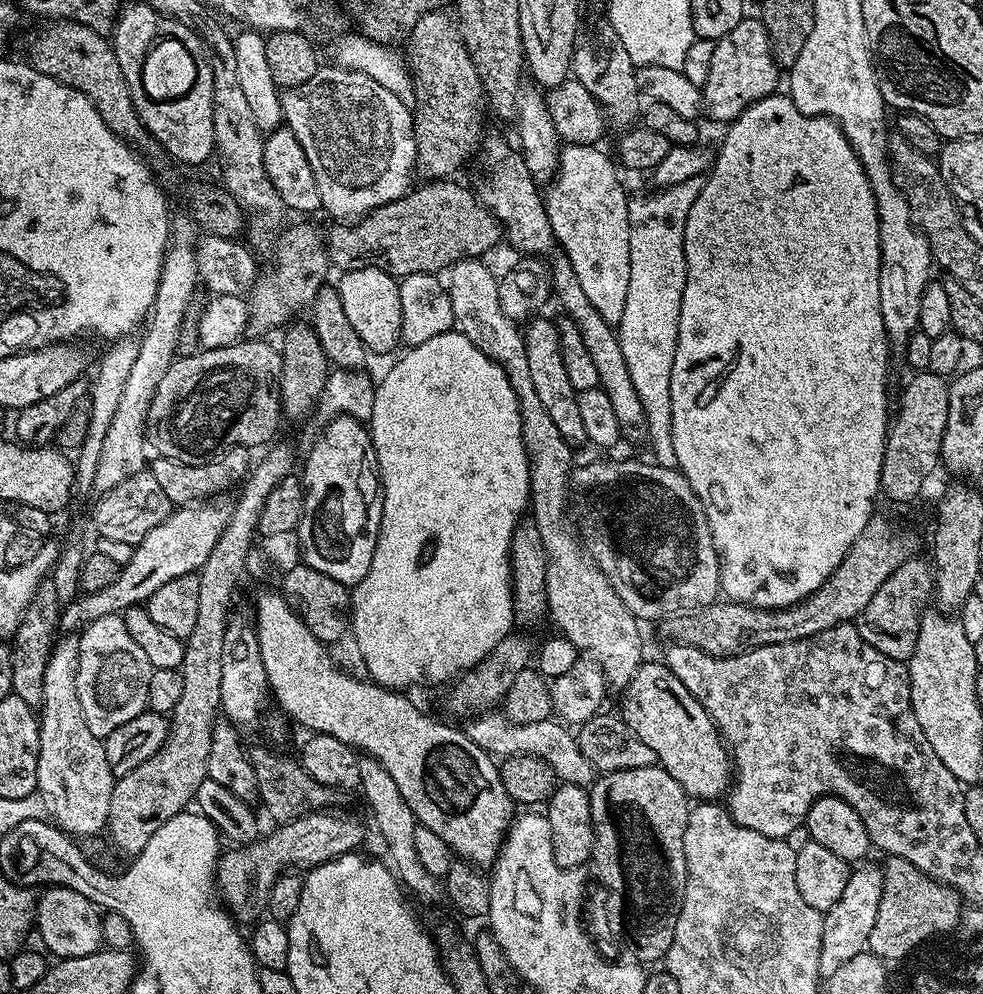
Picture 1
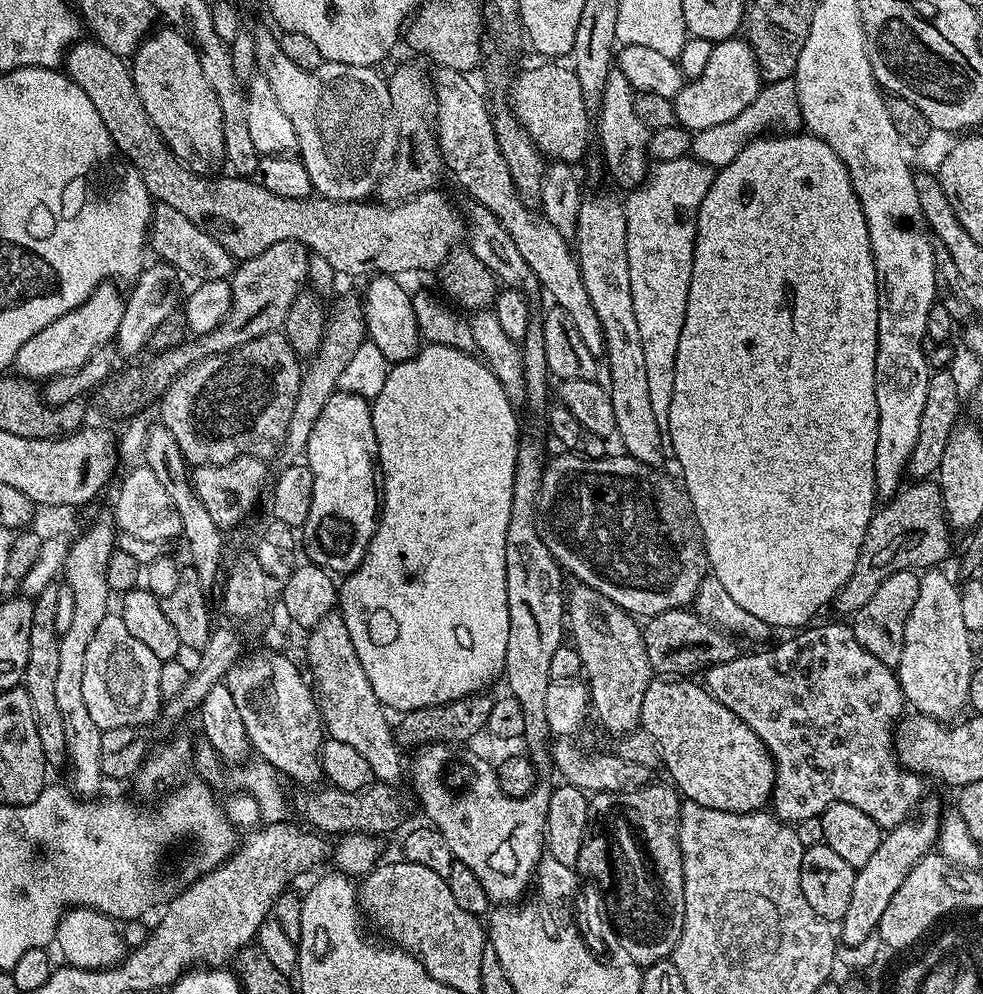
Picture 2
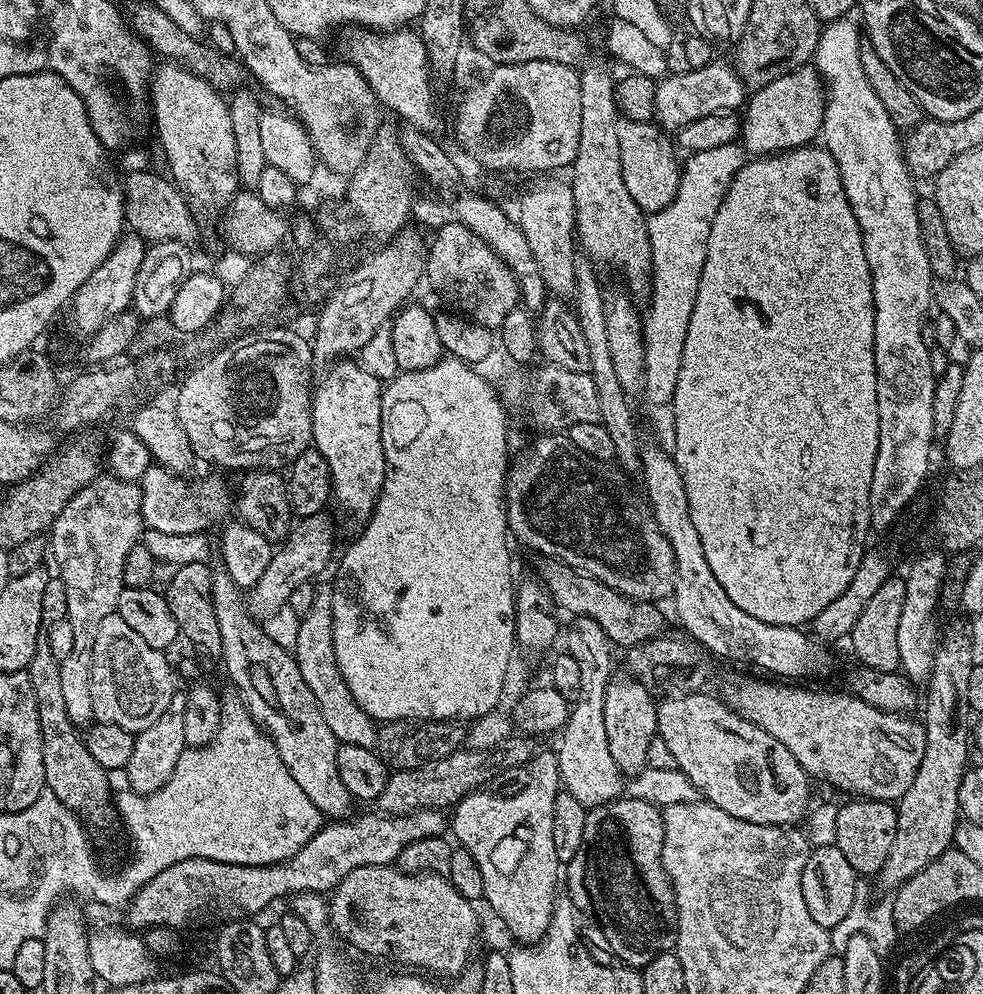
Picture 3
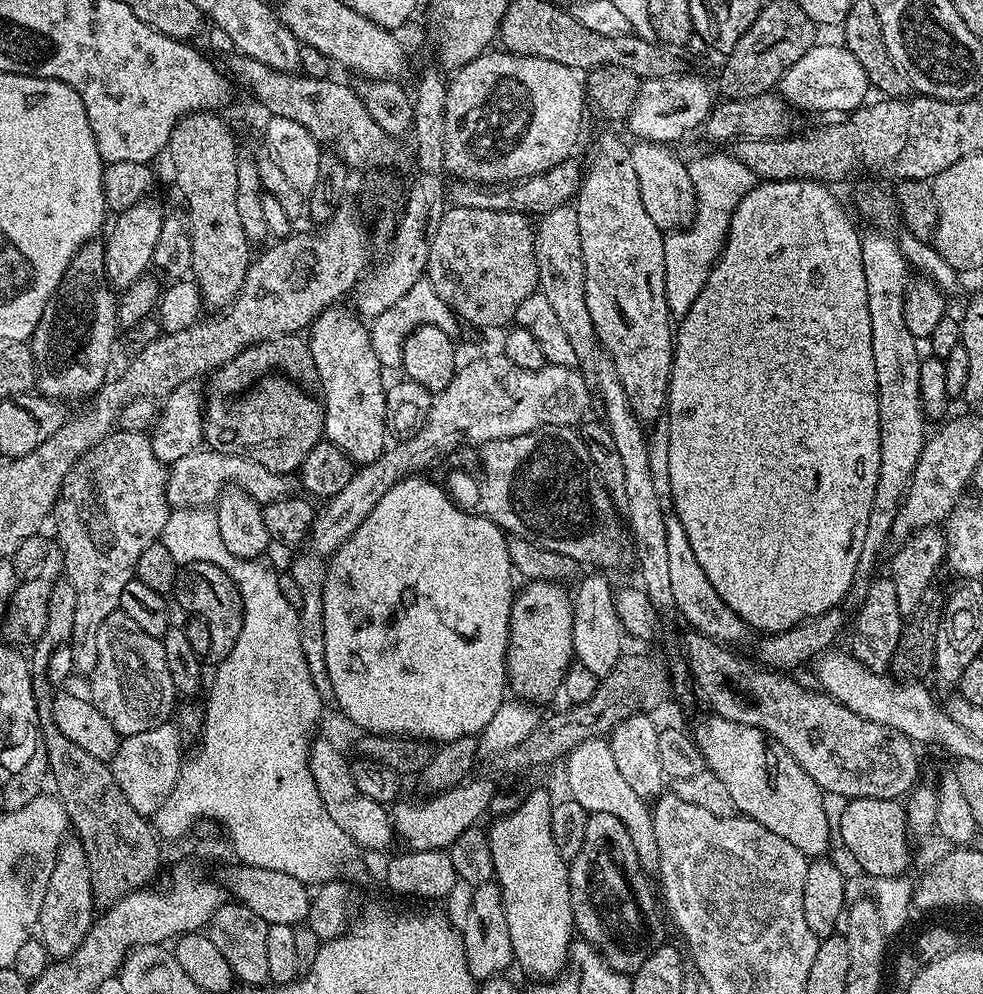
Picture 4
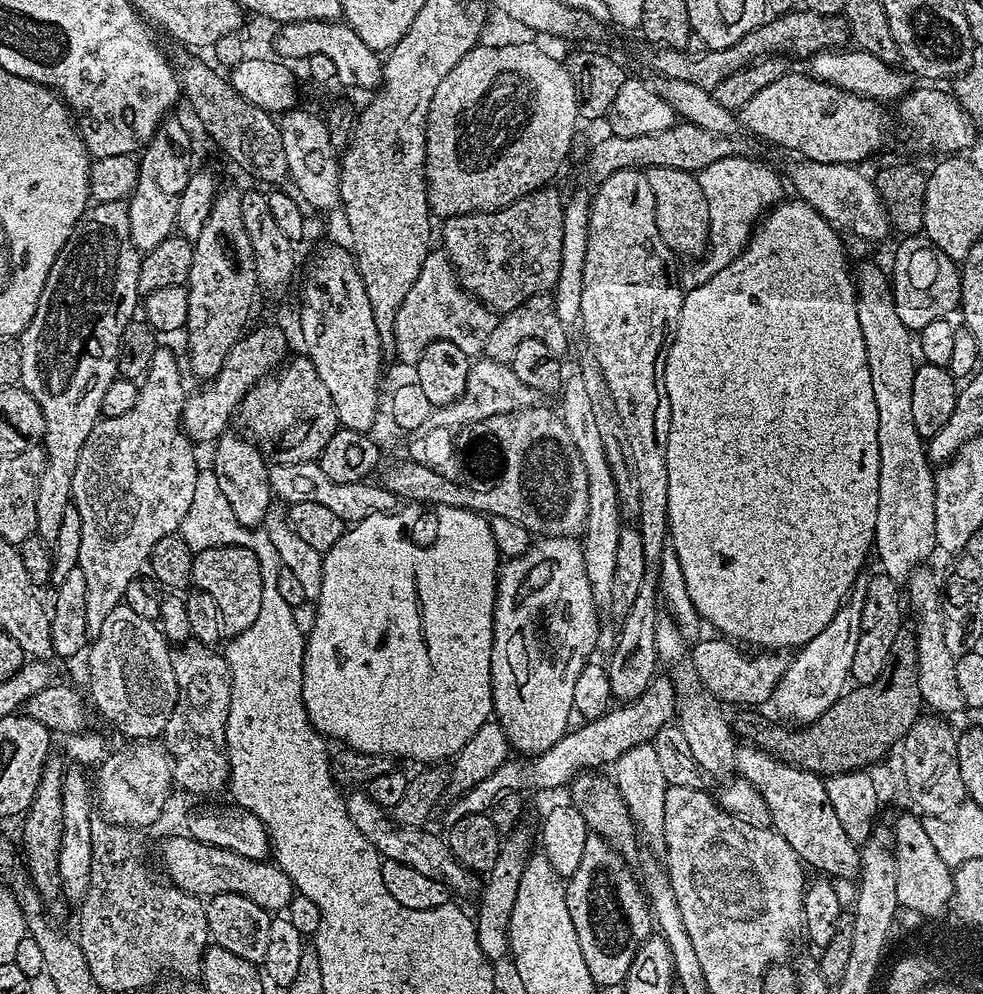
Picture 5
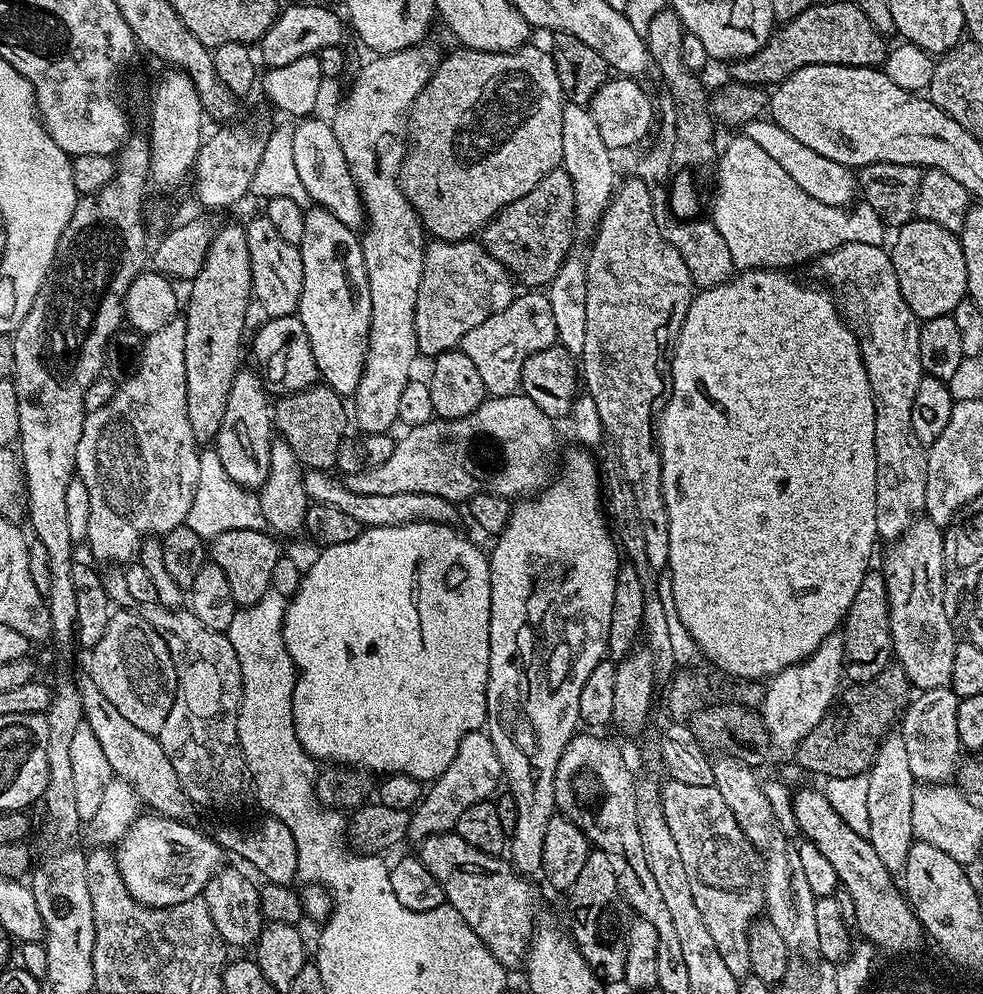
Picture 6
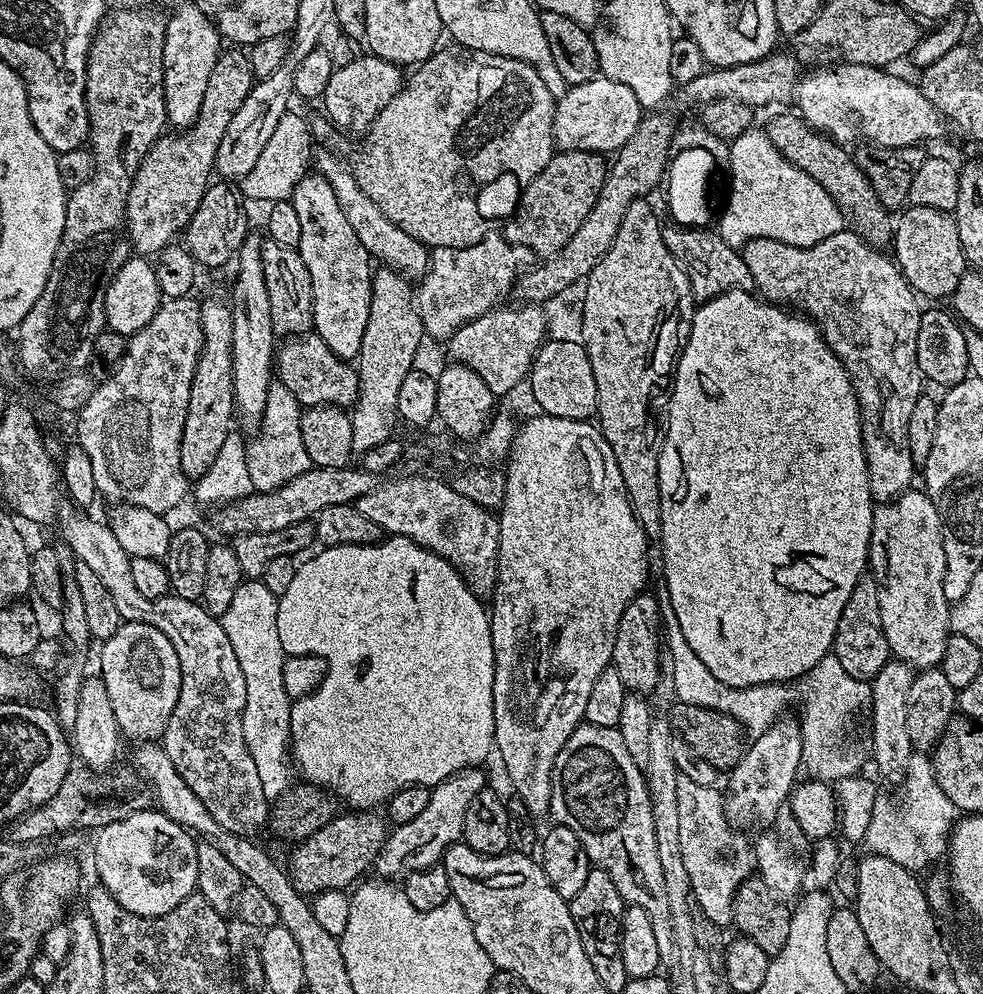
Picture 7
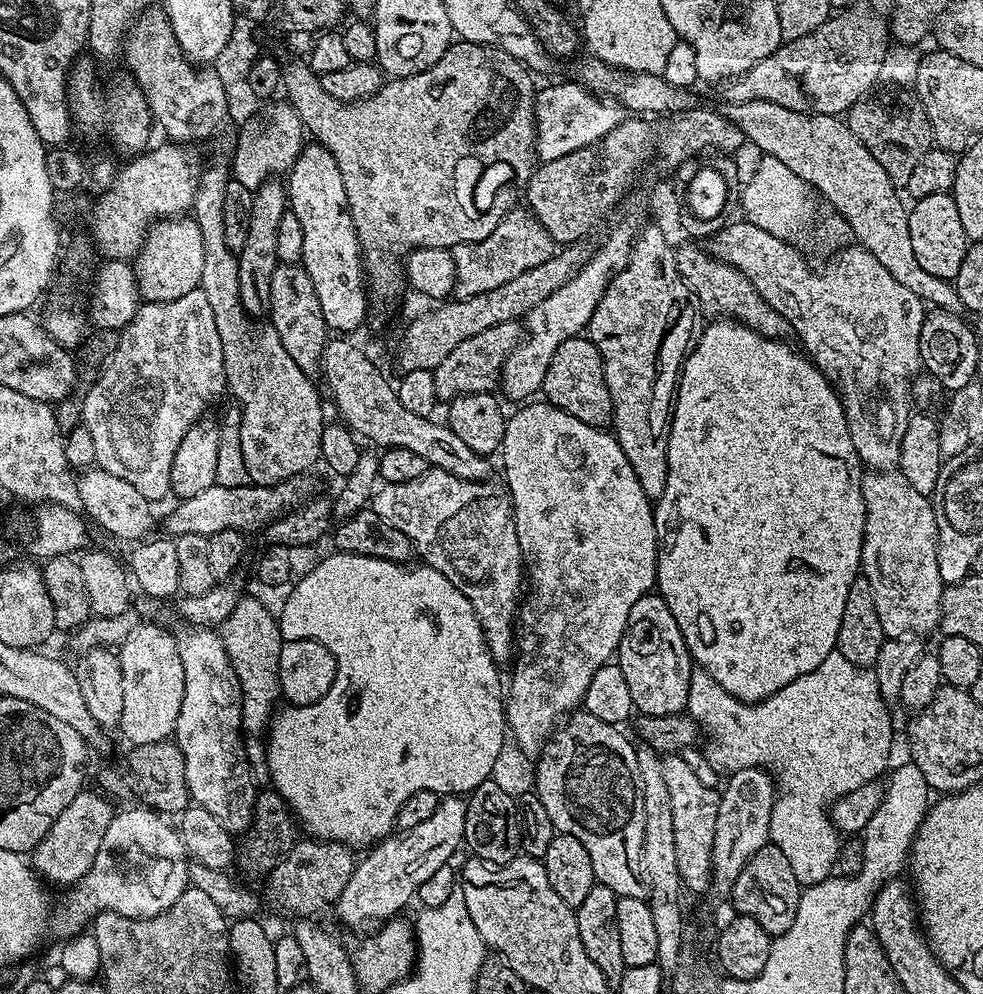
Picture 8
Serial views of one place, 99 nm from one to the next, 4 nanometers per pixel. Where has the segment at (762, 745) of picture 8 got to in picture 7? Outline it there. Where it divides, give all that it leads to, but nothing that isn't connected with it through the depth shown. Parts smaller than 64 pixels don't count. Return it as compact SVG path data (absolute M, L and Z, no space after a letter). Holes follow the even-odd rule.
M674 622L666 628L666 652L674 664L674 690L676 699L681 704L690 706L706 706L706 710L718 710L722 714L730 714L730 718L737 720L745 730L752 734L759 734L767 730L783 713L788 704L788 692L783 683L759 684L749 688L735 688L726 686L726 682L718 682L710 670L694 650L690 650L690 642L686 642L686 634ZM835 654L823 656L819 662L813 666L807 676L803 677L804 684L804 705L798 714L799 723L803 729L803 771L809 777L825 782L835 782L847 776L855 776L861 771L864 760L866 764L866 748L860 745L860 740L855 736L856 715L860 711L867 709L872 703L872 686L869 681L850 678L846 670L842 667L842 662L838 662Z

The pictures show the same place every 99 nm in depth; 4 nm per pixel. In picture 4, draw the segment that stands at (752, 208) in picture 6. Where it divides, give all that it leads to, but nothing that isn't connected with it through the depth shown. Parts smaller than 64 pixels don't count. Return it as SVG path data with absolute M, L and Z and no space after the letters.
M712 150L709 156L700 156L687 165L690 179L696 191L696 216L687 228L673 231L664 237L666 258L666 302L673 317L683 318L698 298L708 280L713 264L720 258L724 242L728 239L728 227L738 202L750 189L756 187L755 174L724 150Z

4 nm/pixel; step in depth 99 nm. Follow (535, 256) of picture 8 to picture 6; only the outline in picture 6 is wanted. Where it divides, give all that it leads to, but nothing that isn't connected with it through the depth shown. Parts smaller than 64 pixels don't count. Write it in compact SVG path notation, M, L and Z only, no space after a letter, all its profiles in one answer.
M429 241L423 256L422 281L415 302L417 351L434 358L451 351L460 340L515 299L513 277L504 264L494 259L481 243L467 241Z

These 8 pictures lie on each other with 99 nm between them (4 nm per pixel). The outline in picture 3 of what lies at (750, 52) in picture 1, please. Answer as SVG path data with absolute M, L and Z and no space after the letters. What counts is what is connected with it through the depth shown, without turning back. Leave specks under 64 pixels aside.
M713 62L701 68L683 71L677 76L669 74L657 83L654 94L654 120L661 129L678 130L690 122L698 122L698 118L706 118L706 114L731 112L745 103L746 89L735 67L728 65L727 68L724 64Z

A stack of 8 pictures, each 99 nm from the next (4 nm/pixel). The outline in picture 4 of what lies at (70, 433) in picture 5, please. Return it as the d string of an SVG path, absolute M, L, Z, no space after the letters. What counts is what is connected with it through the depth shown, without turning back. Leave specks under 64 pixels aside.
M99 239L88 241L74 254L56 293L50 298L38 326L30 337L33 360L36 363L38 392L49 400L80 400L83 396L95 397L109 379L108 367L112 364L112 347L118 344L116 306L118 296L108 283L104 265L104 244Z

